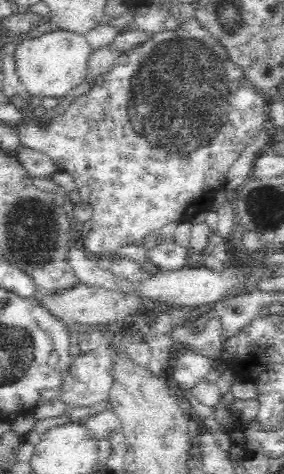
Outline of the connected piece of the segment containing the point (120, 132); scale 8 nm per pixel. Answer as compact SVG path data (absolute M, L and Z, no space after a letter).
M192 18L174 31L165 29L142 45L136 46L135 49L124 52L119 63L108 73L102 74L87 94L75 98L62 115L56 115L51 120L47 130L36 126L38 121L29 116L23 117L16 126L21 146L46 153L48 157L54 159L54 163L58 165L58 171L68 171L72 175L74 188L81 197L79 203L93 210L90 220L84 223L81 237L86 253L97 258L117 255L121 247L142 245L142 241L150 232L156 232L165 226L172 228L180 222L190 221L203 211L210 211L216 193L225 187L226 175L231 165L240 157L246 145L258 135L258 131L267 126L267 103L268 101L262 99L252 84L246 80L242 69L230 61L226 48L218 44L208 31L201 29L201 26Z

